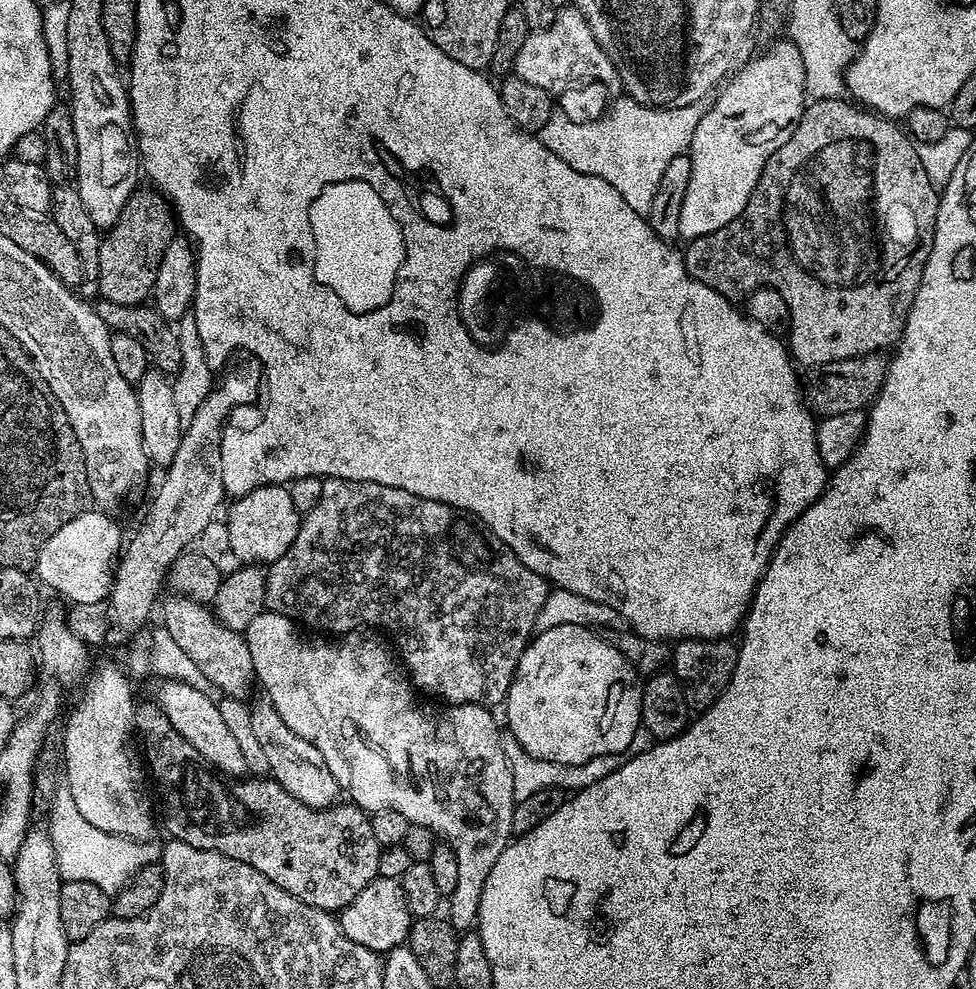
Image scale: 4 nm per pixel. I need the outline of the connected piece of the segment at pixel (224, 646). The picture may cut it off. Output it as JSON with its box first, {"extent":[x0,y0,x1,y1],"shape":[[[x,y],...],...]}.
{"extent":[162,594,256,697],"shape":[[[172,594],[169,597],[164,604],[162,628],[174,638],[179,649],[194,662],[194,665],[202,670],[202,674],[214,686],[218,686],[224,696],[247,697],[248,687],[254,684],[256,671],[250,658],[250,646],[243,635],[222,626],[215,613],[196,600],[179,594]]]}

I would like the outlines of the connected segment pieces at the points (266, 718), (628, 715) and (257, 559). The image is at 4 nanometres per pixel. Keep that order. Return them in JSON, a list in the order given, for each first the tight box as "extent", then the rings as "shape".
[{"extent":[251,702,342,808],"shape":[[[261,702],[257,708],[255,706],[251,709],[251,713],[254,734],[262,750],[266,750],[271,779],[279,782],[286,794],[294,794],[298,802],[306,802],[306,806],[311,808],[330,808],[337,803],[341,799],[342,789],[334,774],[330,774],[330,770],[324,765],[322,754],[318,754],[318,750],[314,750],[314,746],[306,742],[306,738],[298,738],[298,734],[294,734],[294,730],[290,730],[290,726],[282,722],[271,704]]]},{"extent":[508,626,642,764],"shape":[[[554,626],[545,632],[536,632],[524,648],[522,658],[516,667],[512,685],[508,691],[508,728],[516,738],[515,743],[536,760],[558,762],[559,764],[581,764],[599,756],[620,756],[633,747],[637,732],[641,731],[640,703],[642,702],[642,680],[632,663],[622,655],[611,639],[603,640],[599,631],[582,626]]]},{"extent":[226,484,302,566],"shape":[[[267,484],[250,494],[235,497],[227,505],[226,523],[230,532],[230,545],[238,558],[248,566],[273,564],[298,538],[302,514],[294,506],[287,487],[283,484]]]}]

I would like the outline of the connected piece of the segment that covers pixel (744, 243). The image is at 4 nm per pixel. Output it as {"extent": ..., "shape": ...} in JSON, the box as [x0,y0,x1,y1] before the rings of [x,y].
{"extent":[682,98,940,366],"shape":[[[844,98],[812,100],[805,107],[800,119],[796,121],[788,141],[778,150],[774,150],[774,154],[770,154],[750,194],[750,202],[746,202],[746,210],[742,210],[742,214],[738,214],[734,222],[722,226],[722,230],[714,230],[714,234],[702,234],[696,240],[687,241],[688,249],[685,247],[682,252],[684,265],[689,274],[698,282],[718,290],[729,298],[737,298],[736,296],[744,298],[749,292],[765,286],[778,290],[778,294],[786,298],[788,307],[790,337],[792,336],[790,352],[801,365],[804,363],[823,366],[846,358],[876,354],[884,350],[880,348],[886,347],[887,344],[895,345],[899,341],[914,298],[918,294],[918,286],[924,277],[924,263],[928,260],[934,242],[932,231],[936,229],[936,211],[940,208],[938,190],[932,185],[930,178],[926,178],[922,158],[918,158],[917,145],[910,139],[909,133],[901,125],[900,129],[895,119],[865,110],[845,100]]]}

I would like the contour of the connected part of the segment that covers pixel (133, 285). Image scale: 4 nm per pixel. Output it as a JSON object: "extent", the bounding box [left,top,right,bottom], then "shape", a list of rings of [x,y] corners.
{"extent":[98,190,178,305],"shape":[[[152,190],[133,192],[118,222],[112,225],[100,242],[98,274],[100,292],[105,296],[105,301],[108,304],[143,305],[151,297],[152,287],[156,285],[162,254],[166,254],[166,246],[170,246],[177,232],[178,224],[173,209],[163,195]]]}

